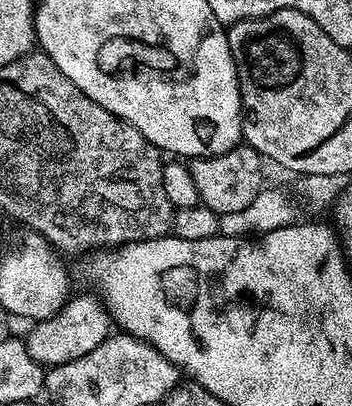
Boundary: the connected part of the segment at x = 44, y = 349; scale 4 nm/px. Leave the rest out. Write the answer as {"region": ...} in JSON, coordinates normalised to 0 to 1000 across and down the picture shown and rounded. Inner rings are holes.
{"region":[[[205,727],[165,768],[97,791],[80,805],[88,810],[71,825],[71,845],[97,887],[125,901],[207,892],[207,882],[230,882],[230,872],[276,862],[276,852],[304,837],[321,808],[318,791],[290,746],[267,727],[259,729]]]}

